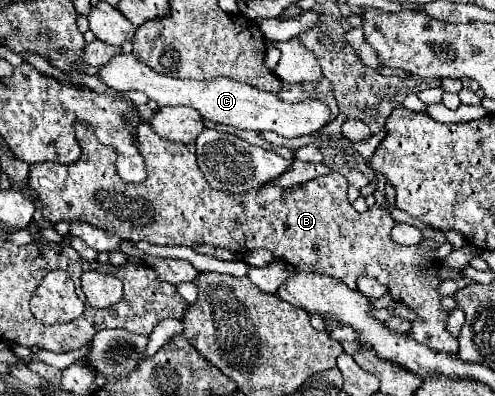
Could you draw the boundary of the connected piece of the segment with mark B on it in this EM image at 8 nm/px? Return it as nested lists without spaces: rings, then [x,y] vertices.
[[[80,121],[74,123],[74,129],[76,139],[82,147],[82,157],[78,163],[30,165],[30,187],[38,193],[38,201],[42,203],[42,217],[48,223],[86,221],[100,229],[112,231],[120,239],[128,239],[134,243],[146,241],[152,245],[214,245],[240,253],[268,249],[278,259],[284,259],[292,265],[302,265],[304,269],[332,275],[340,279],[348,289],[356,289],[360,277],[370,277],[382,283],[394,301],[404,303],[418,315],[420,321],[412,321],[410,333],[418,343],[438,353],[458,353],[458,339],[446,329],[446,319],[450,311],[444,311],[440,303],[440,283],[444,283],[444,279],[438,277],[438,269],[442,265],[438,263],[436,249],[440,245],[434,239],[422,239],[414,247],[394,243],[390,233],[396,221],[378,203],[372,205],[366,213],[356,213],[346,199],[348,181],[344,179],[344,175],[332,173],[290,189],[268,183],[268,187],[260,187],[260,191],[248,191],[248,195],[228,195],[226,191],[216,191],[208,187],[202,171],[196,165],[196,155],[190,153],[184,143],[168,141],[156,135],[154,129],[144,121],[138,125],[138,151],[144,157],[148,177],[142,183],[124,183],[116,171],[116,151],[96,139],[94,127]]]

